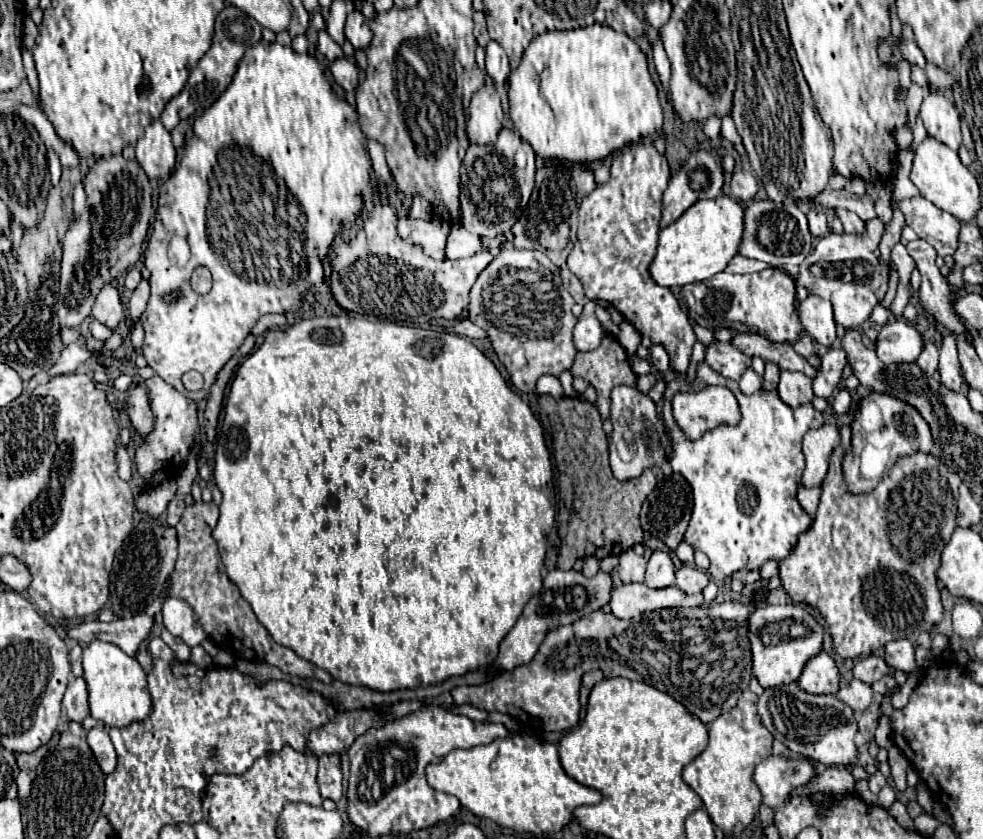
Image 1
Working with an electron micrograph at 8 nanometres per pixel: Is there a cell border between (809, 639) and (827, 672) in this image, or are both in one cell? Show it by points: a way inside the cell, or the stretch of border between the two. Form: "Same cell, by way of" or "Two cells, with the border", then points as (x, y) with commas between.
Two cells, with the border (797, 682), (806, 664), (823, 651)

